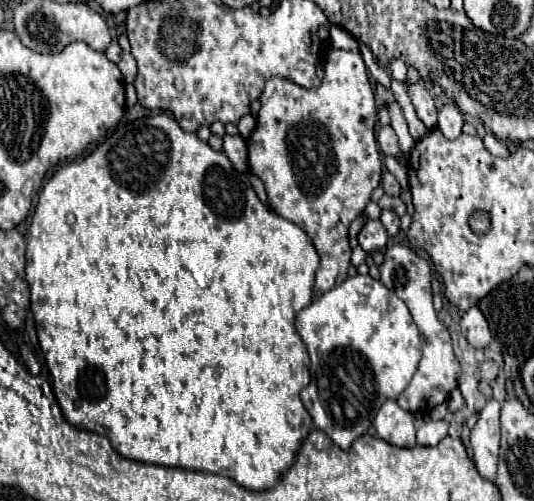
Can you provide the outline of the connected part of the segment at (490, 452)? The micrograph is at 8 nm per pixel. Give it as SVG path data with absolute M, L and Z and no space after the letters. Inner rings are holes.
M490 400L482 410L476 426L470 432L470 444L474 450L474 464L478 472L494 480L498 468L500 450L500 402Z

